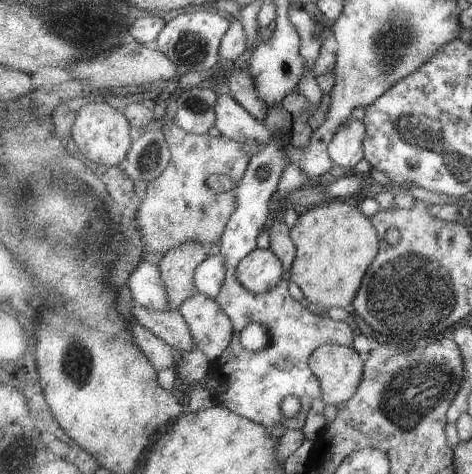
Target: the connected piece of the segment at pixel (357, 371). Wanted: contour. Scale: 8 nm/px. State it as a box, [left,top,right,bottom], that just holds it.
[309,344,365,407]

